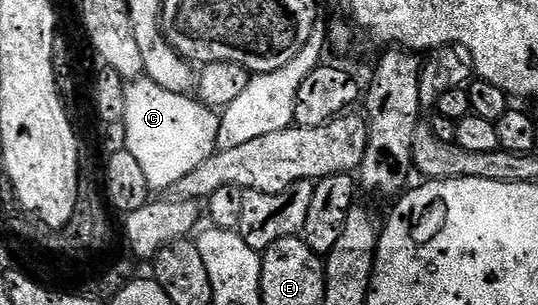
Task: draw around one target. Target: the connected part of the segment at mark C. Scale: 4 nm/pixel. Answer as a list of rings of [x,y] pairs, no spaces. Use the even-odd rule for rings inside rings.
[[[147,76],[135,80],[125,96],[123,146],[142,165],[152,191],[166,191],[216,153],[221,120],[214,109],[190,95],[169,92]]]

